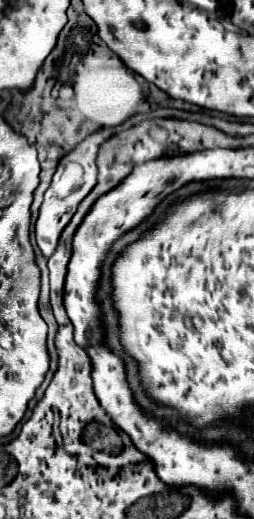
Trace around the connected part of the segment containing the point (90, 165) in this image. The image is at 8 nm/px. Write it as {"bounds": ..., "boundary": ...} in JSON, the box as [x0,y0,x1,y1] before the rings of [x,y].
{"bounds":[36,128,112,258],"boundary":[[[112,128],[96,130],[94,134],[86,136],[74,150],[70,150],[66,156],[62,156],[62,164],[58,162],[52,184],[44,194],[44,202],[40,206],[40,216],[38,216],[38,222],[36,222],[36,244],[46,258],[54,252],[56,240],[58,240],[60,232],[64,230],[64,226],[70,222],[72,214],[76,212],[78,202],[94,188],[96,174],[98,174],[96,172],[96,152],[98,152],[100,144],[104,142],[104,138],[108,138],[110,134],[112,134]]]}

